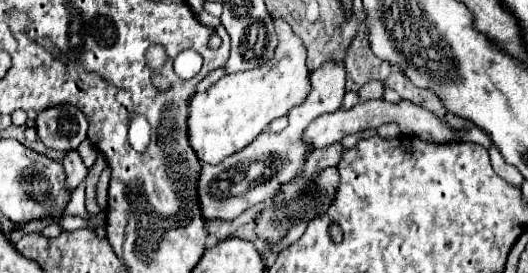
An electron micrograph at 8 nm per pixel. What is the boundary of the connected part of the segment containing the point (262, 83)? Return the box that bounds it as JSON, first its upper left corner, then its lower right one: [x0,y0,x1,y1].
[187,19,309,163]

